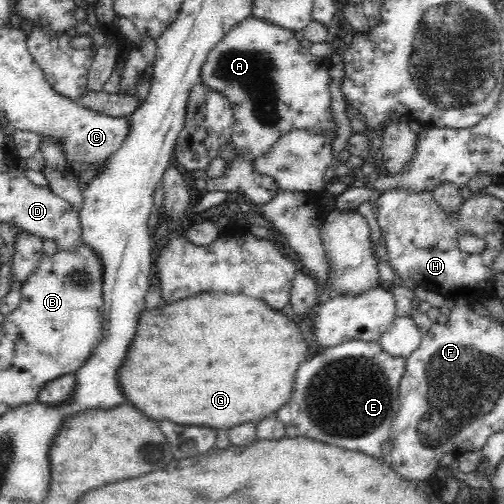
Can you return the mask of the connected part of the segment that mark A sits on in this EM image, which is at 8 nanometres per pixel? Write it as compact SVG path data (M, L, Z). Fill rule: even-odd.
M252 16L232 27L232 30L212 48L200 67L199 81L230 101L234 114L231 143L235 145L237 155L242 155L242 159L254 162L269 154L280 136L301 129L314 133L322 131L336 137L337 126L332 117L329 84L316 84L318 80L326 80L318 76L322 59L302 47L291 30Z

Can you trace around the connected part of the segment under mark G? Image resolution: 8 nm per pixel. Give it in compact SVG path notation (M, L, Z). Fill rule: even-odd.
M200 292L196 296L190 296L184 300L165 304L164 307L147 311L146 308L140 312L138 326L136 326L136 338L128 350L126 362L120 368L118 384L124 388L124 396L130 404L134 404L142 414L146 414L152 420L170 420L176 424L184 426L216 426L217 430L222 428L232 428L244 422L259 423L262 419L274 415L292 396L292 384L294 384L294 374L298 366L306 360L308 356L308 344L304 340L300 328L286 318L282 311L277 311L268 306L262 299L255 299L244 294L224 294L223 292Z

